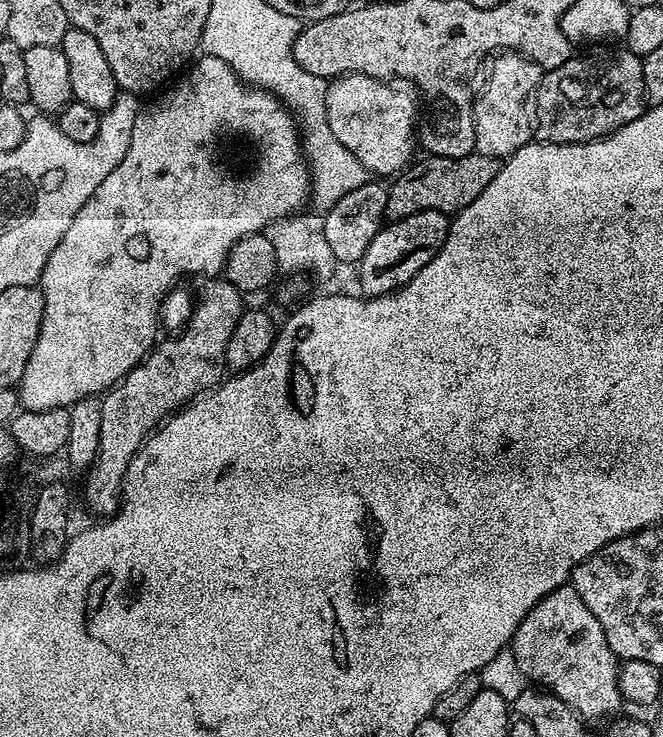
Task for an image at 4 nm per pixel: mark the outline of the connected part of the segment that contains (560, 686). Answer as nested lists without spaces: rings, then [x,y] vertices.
[[[565,586],[546,594],[522,618],[518,630],[512,636],[510,651],[522,666],[522,674],[528,677],[533,685],[554,693],[562,702],[566,702],[585,721],[600,720],[603,716],[612,716],[622,705],[618,678],[620,670],[618,658],[610,650],[606,642],[606,634],[602,634],[602,626],[598,626],[598,618],[586,610],[586,602],[578,598],[578,594],[570,586]]]

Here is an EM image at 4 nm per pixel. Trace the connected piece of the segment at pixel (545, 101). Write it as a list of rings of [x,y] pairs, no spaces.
[[[616,46],[613,52],[596,50],[593,56],[573,55],[562,66],[547,69],[540,77],[540,85],[534,93],[534,136],[546,144],[589,144],[591,140],[602,140],[611,132],[634,122],[646,110],[644,94],[644,62],[641,57]]]

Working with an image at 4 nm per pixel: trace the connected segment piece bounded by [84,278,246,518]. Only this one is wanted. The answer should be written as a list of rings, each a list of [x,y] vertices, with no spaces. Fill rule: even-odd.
[[[208,278],[203,282],[205,284],[196,292],[196,309],[193,310],[184,333],[174,337],[173,340],[161,339],[138,366],[134,366],[126,373],[119,384],[113,384],[103,393],[100,400],[102,434],[98,438],[98,454],[96,462],[87,468],[85,476],[88,477],[84,480],[84,504],[96,515],[96,518],[113,516],[120,507],[122,485],[128,463],[135,458],[136,451],[144,445],[150,433],[159,428],[172,413],[180,411],[185,404],[195,401],[205,390],[215,388],[225,375],[226,342],[230,342],[230,334],[241,312],[245,311],[246,304],[240,301],[243,300],[242,294],[229,280]]]

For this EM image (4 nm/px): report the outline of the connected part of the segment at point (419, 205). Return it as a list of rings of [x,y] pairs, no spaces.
[[[475,150],[468,156],[429,155],[424,159],[428,160],[422,161],[421,164],[413,163],[387,185],[386,217],[389,221],[401,220],[422,210],[458,213],[470,206],[470,202],[474,202],[474,198],[478,198],[478,194],[482,194],[482,190],[486,190],[490,182],[494,182],[498,170],[502,167],[497,157],[483,156]]]

